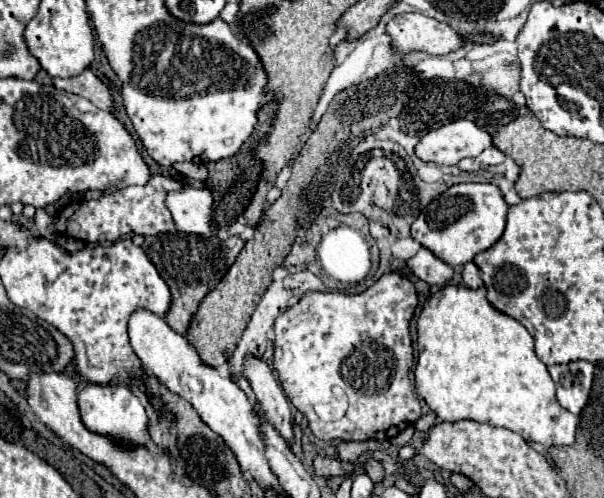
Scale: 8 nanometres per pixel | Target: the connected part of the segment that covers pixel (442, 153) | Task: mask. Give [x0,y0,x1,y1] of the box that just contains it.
[415,120,491,166]

